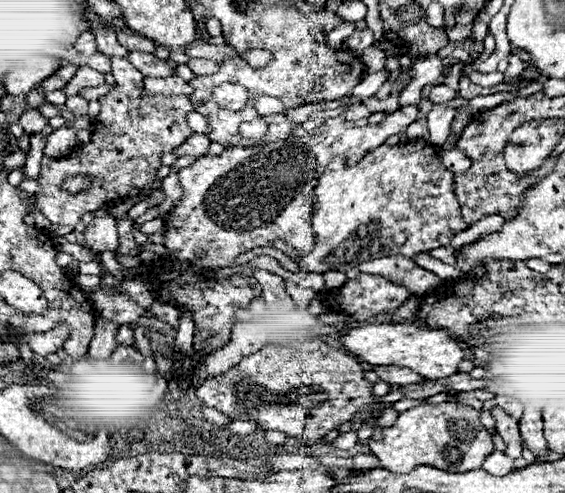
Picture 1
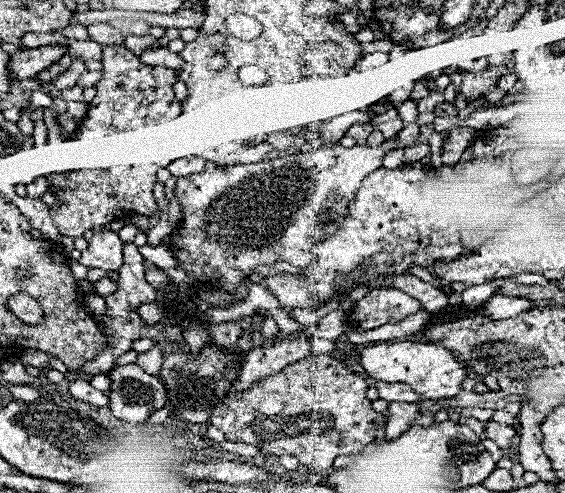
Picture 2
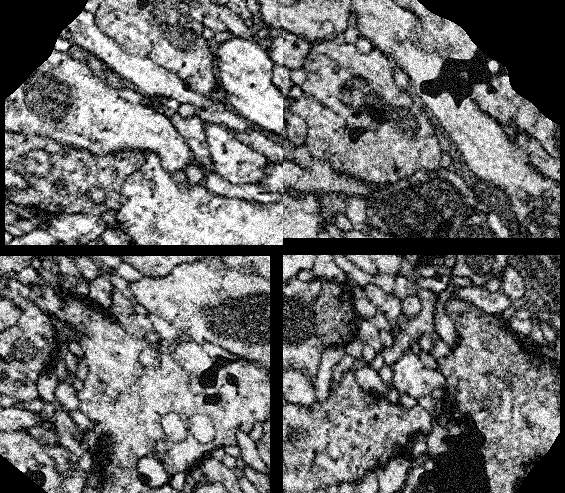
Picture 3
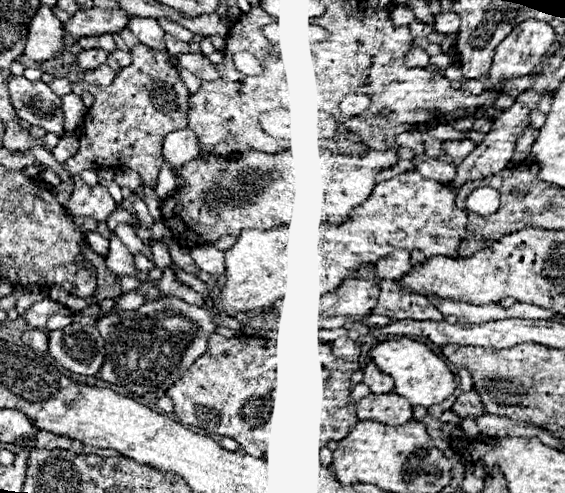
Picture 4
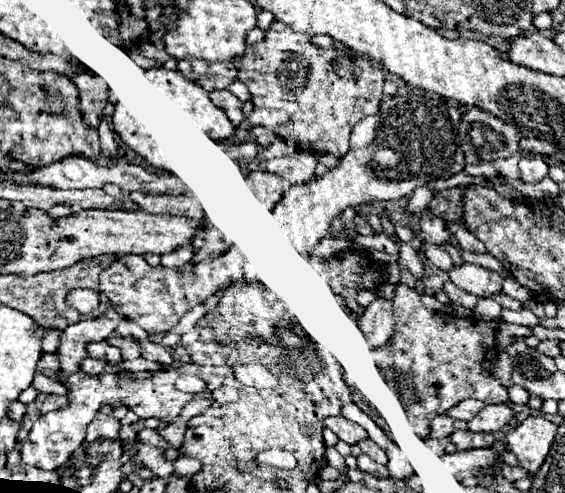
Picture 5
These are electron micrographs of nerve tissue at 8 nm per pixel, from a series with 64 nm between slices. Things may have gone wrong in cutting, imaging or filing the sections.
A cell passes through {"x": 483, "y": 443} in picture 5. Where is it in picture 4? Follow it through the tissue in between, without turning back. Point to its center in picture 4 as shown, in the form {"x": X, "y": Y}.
{"x": 105, "y": 42}

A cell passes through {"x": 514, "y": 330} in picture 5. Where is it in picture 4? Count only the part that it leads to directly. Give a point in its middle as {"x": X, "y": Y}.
{"x": 68, "y": 146}

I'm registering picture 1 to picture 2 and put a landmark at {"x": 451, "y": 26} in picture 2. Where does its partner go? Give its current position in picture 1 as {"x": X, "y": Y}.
{"x": 453, "y": 30}

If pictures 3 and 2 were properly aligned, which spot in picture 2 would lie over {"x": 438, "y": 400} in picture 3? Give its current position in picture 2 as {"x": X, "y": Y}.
{"x": 70, "y": 249}

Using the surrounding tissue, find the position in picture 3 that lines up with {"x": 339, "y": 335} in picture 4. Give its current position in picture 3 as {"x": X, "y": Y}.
{"x": 296, "y": 148}

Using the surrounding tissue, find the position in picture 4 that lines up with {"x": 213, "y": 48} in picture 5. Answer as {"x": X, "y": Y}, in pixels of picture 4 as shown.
{"x": 374, "y": 430}

